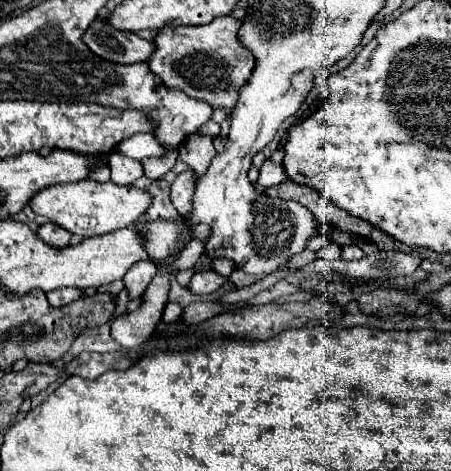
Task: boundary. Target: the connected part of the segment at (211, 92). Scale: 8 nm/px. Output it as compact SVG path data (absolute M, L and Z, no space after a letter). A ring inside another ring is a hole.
M219 16L203 26L167 26L153 38L155 52L147 64L169 88L179 88L187 96L203 100L213 108L233 108L237 90L249 80L253 70L253 56L239 40L239 20L233 16Z

